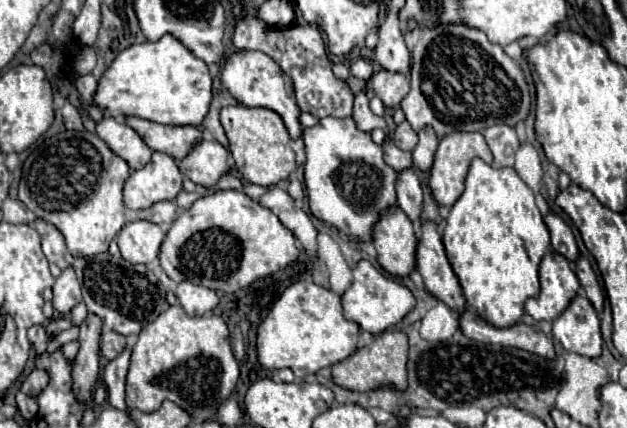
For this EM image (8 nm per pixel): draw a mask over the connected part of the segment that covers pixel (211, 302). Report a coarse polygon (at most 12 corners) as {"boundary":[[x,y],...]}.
{"boundary":[[188,280],[176,298],[188,316],[204,316],[218,304],[214,290]]}

